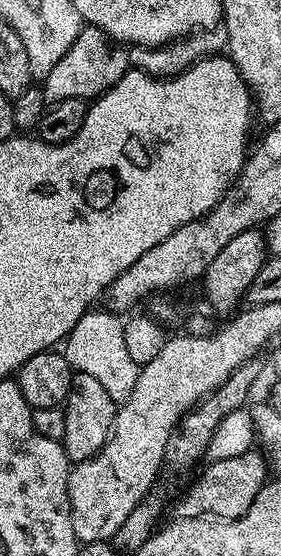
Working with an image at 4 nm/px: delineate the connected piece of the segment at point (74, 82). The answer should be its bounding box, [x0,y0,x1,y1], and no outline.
[41,25,128,101]

